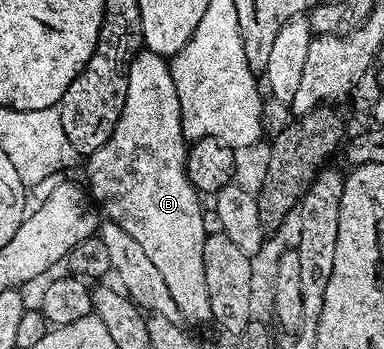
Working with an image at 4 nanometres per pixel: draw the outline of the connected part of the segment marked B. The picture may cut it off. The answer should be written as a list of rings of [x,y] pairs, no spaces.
[[[143,48],[138,51],[138,54],[134,57],[130,65],[130,71],[128,72],[128,96],[124,100],[124,112],[120,112],[120,120],[116,124],[116,128],[108,141],[96,153],[89,155],[87,162],[90,163],[86,166],[87,180],[85,179],[85,181],[88,183],[88,193],[100,207],[101,213],[109,221],[120,224],[120,228],[124,228],[124,232],[128,232],[128,236],[132,236],[132,240],[136,240],[136,244],[140,244],[140,248],[144,248],[144,253],[148,256],[148,260],[152,260],[152,264],[156,264],[156,272],[160,272],[160,276],[164,276],[164,284],[168,284],[168,292],[176,304],[178,314],[181,317],[186,317],[187,320],[185,319],[185,321],[187,323],[209,323],[211,321],[211,314],[208,283],[205,280],[204,272],[204,244],[208,235],[208,228],[206,228],[206,218],[202,215],[203,199],[190,182],[190,177],[186,171],[187,149],[188,141],[182,134],[180,98],[177,95],[176,84],[173,82],[173,72],[170,71],[170,63],[167,59],[161,58],[158,54],[153,54],[152,51]]]

